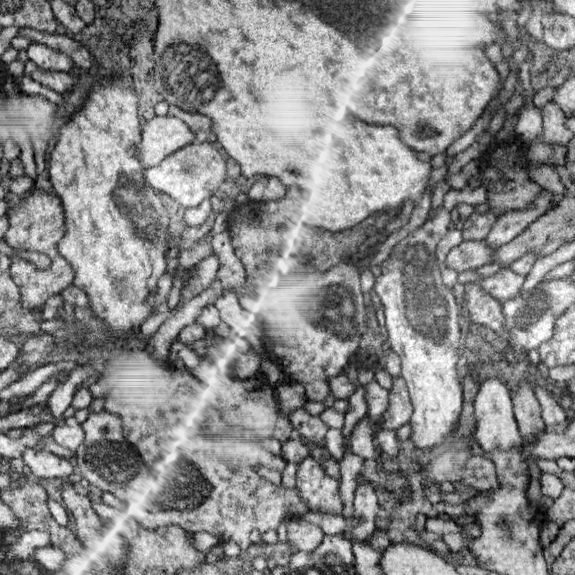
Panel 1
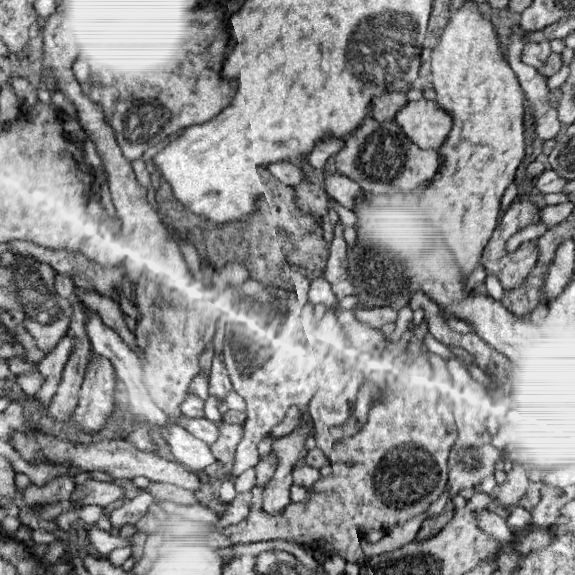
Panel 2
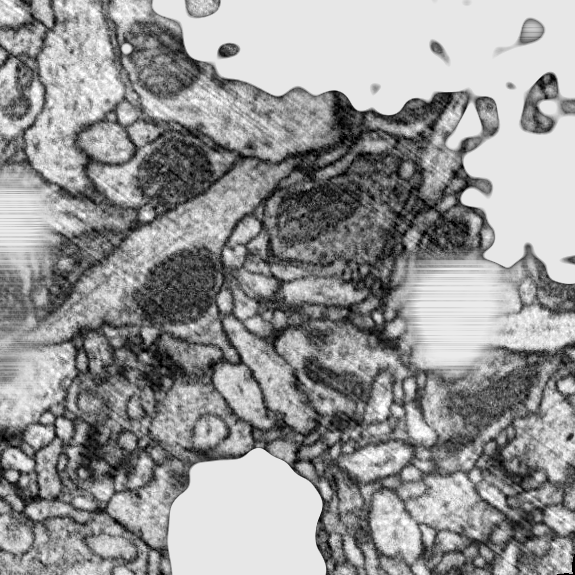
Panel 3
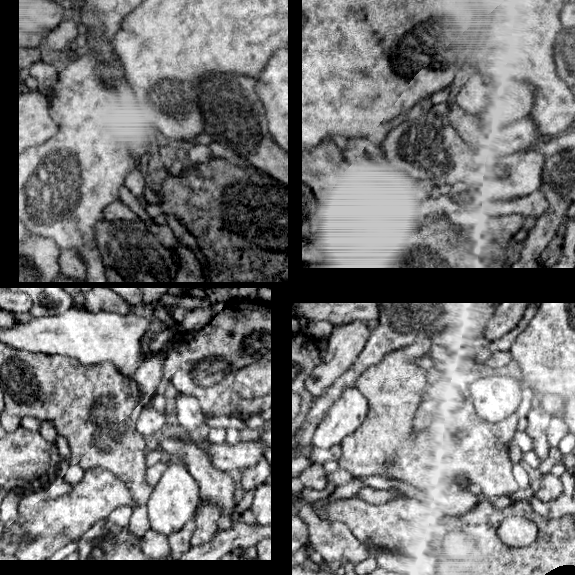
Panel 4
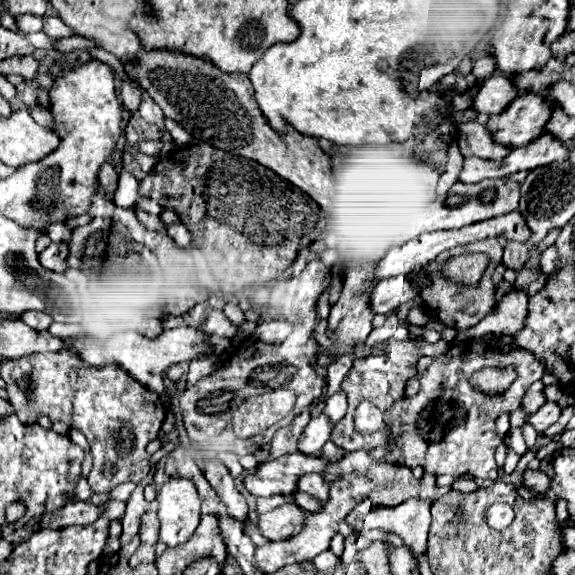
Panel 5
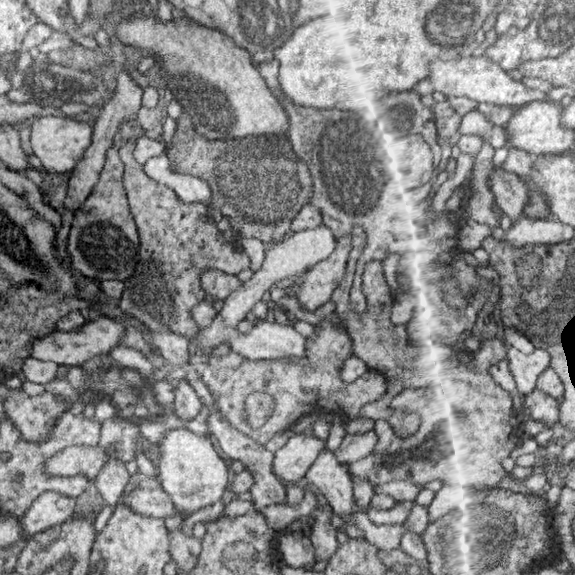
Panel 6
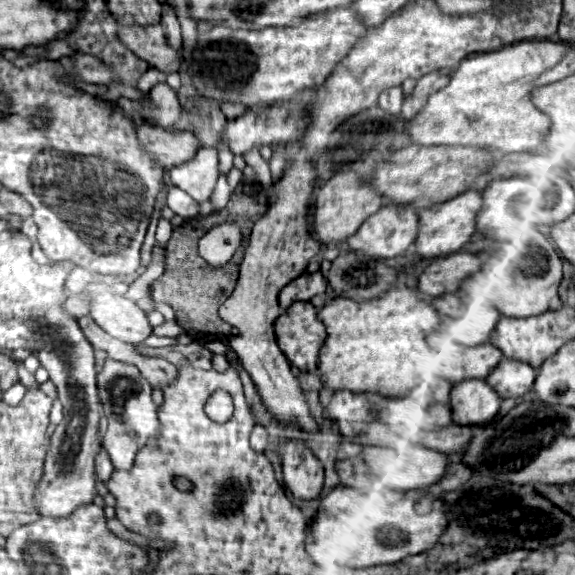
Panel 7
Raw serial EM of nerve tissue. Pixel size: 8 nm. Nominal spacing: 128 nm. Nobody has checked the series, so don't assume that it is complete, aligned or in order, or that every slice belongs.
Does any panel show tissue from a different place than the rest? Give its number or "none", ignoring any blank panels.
7

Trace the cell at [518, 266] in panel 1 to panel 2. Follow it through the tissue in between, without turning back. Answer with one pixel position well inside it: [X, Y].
[63, 284]

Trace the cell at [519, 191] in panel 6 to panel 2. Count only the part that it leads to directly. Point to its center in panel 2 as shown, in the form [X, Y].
[384, 108]

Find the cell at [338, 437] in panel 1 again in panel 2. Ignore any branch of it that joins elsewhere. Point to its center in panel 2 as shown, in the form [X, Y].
[245, 482]

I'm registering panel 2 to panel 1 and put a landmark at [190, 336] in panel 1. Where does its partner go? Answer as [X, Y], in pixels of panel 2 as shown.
[373, 328]

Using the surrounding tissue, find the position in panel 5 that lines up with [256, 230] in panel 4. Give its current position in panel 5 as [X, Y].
[250, 224]

